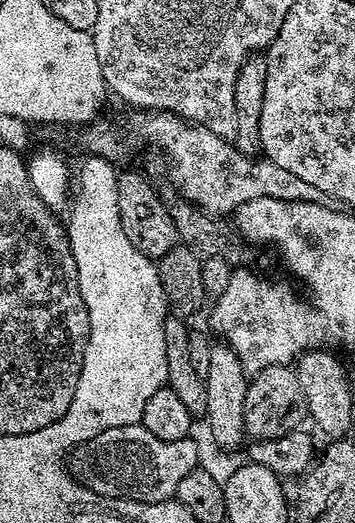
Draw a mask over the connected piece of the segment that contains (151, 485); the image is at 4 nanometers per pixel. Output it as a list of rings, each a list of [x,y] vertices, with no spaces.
[[[142,424],[135,425],[105,425],[101,434],[96,434],[75,447],[76,470],[74,466],[74,477],[76,481],[82,483],[86,488],[90,488],[95,494],[101,494],[107,498],[125,498],[135,502],[151,502],[153,504],[175,499],[178,484],[182,484],[182,479],[185,476],[190,476],[190,472],[201,465],[199,444],[192,436],[173,442],[163,442]]]

